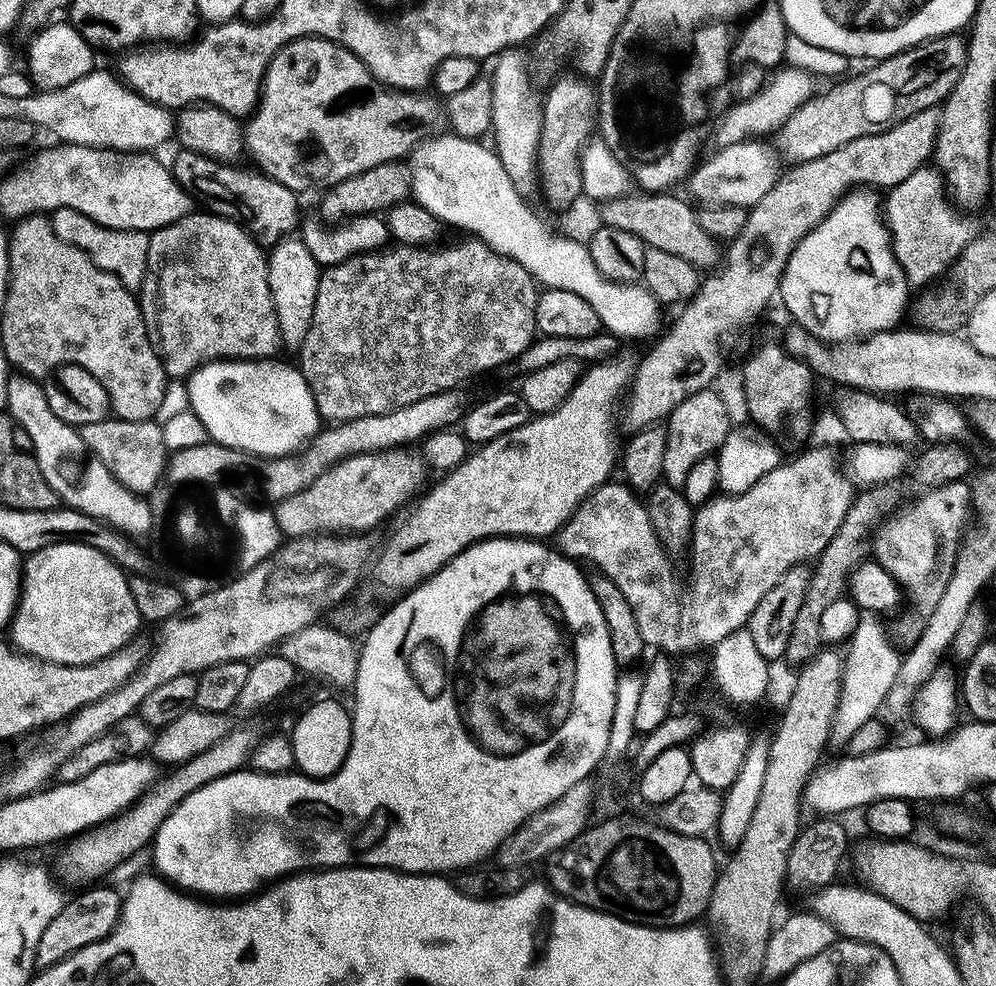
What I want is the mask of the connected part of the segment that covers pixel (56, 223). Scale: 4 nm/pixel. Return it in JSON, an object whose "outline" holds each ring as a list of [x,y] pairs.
{"outline":[[[57,208],[51,213],[52,229],[62,242],[70,242],[70,246],[78,246],[91,260],[102,270],[114,274],[122,286],[133,290],[139,290],[146,278],[146,262],[148,261],[148,237],[146,232],[127,232],[126,230],[114,230],[86,218],[78,210],[69,208]]]}

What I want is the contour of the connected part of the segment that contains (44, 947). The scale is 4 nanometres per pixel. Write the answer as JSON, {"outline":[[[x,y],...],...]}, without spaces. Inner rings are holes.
{"outline":[[[88,886],[81,896],[69,899],[58,914],[51,918],[38,941],[35,965],[37,969],[53,968],[56,964],[61,964],[67,956],[106,938],[114,930],[120,917],[121,893],[116,893],[112,888],[96,887],[100,886]]]}

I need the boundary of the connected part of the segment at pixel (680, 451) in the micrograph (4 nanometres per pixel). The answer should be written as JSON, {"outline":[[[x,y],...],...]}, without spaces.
{"outline":[[[705,390],[698,394],[690,394],[673,410],[666,421],[668,441],[666,442],[666,458],[664,459],[663,479],[673,488],[683,489],[686,474],[690,474],[690,466],[702,458],[719,453],[724,439],[730,431],[728,424],[728,408],[716,390]]]}

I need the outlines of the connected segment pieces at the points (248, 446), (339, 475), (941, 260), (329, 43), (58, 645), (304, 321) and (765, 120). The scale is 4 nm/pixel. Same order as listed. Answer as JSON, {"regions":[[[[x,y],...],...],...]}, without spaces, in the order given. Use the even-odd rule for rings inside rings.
{"regions":[[[[280,358],[263,360],[212,360],[192,371],[187,377],[188,407],[206,426],[208,439],[222,446],[252,452],[256,456],[275,458],[291,456],[315,438],[322,427],[322,417],[316,408],[314,394],[306,386],[306,378],[295,363],[283,364]]],[[[407,447],[354,454],[333,468],[327,468],[322,475],[314,478],[314,482],[310,482],[310,486],[298,490],[298,494],[290,494],[290,498],[275,501],[274,511],[280,535],[295,538],[369,533],[370,528],[378,527],[400,507],[403,509],[425,487],[424,472],[426,465],[423,457],[417,453],[415,456]]],[[[932,166],[914,170],[910,178],[906,178],[900,184],[895,184],[883,201],[882,215],[892,234],[892,249],[913,289],[920,288],[923,284],[935,285],[960,257],[962,250],[978,234],[975,222],[970,217],[963,216],[951,202],[953,203],[946,191],[943,175]]],[[[303,36],[301,40],[292,40],[278,49],[276,55],[273,56],[272,61],[268,64],[268,69],[266,69],[262,77],[255,109],[247,117],[242,128],[244,147],[247,155],[252,155],[258,163],[262,164],[260,165],[262,172],[273,176],[278,182],[282,182],[282,186],[286,186],[291,192],[303,194],[311,184],[331,186],[342,182],[346,178],[356,176],[360,172],[370,170],[379,164],[390,164],[399,161],[401,158],[407,157],[415,146],[423,143],[433,134],[439,133],[442,128],[440,127],[440,120],[442,124],[441,101],[435,95],[432,95],[433,97],[424,95],[428,94],[401,92],[381,84],[380,81],[373,78],[372,71],[355,54],[343,48],[341,44],[337,44],[335,40],[324,40],[320,36]]],[[[55,544],[31,553],[22,564],[20,602],[10,625],[11,647],[59,664],[101,660],[133,639],[137,614],[128,581],[125,569],[89,544]]],[[[295,235],[286,236],[277,244],[271,245],[267,258],[270,298],[274,302],[274,314],[278,318],[280,343],[285,349],[298,350],[314,318],[314,298],[318,298],[322,266],[314,258],[314,254],[306,250],[304,241]]],[[[780,66],[767,77],[764,85],[752,97],[745,100],[737,99],[735,105],[720,120],[716,128],[717,145],[737,144],[743,140],[764,138],[773,133],[784,124],[798,106],[802,106],[807,100],[811,100],[817,91],[817,81],[809,72],[802,69]]]]}

